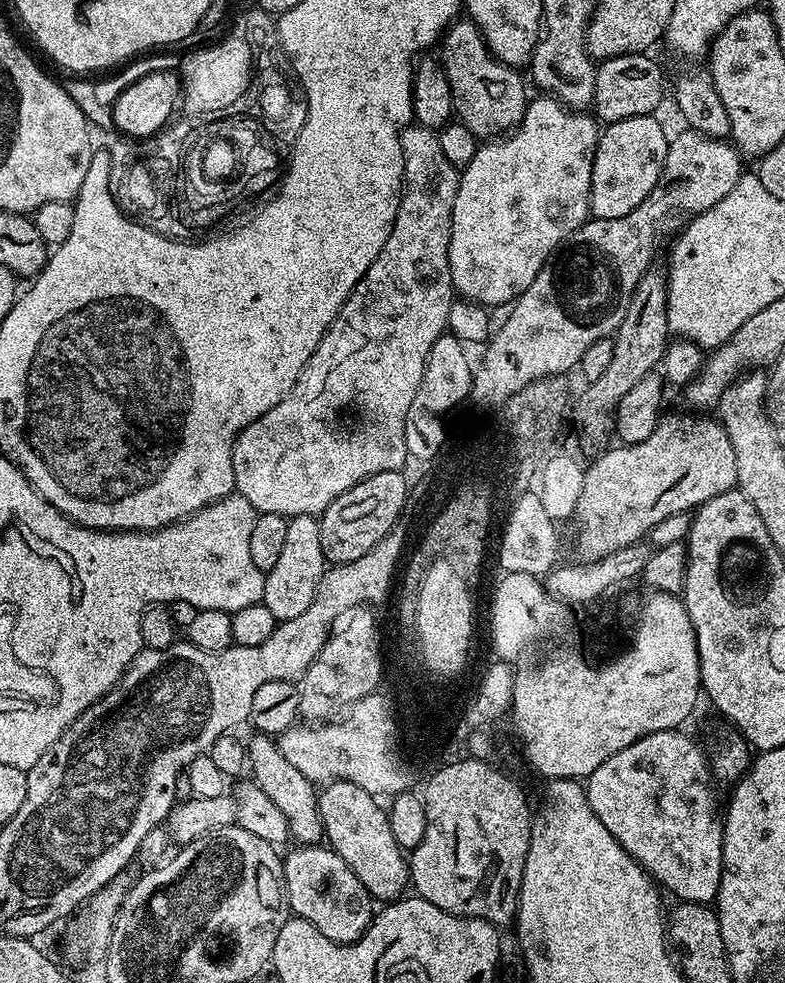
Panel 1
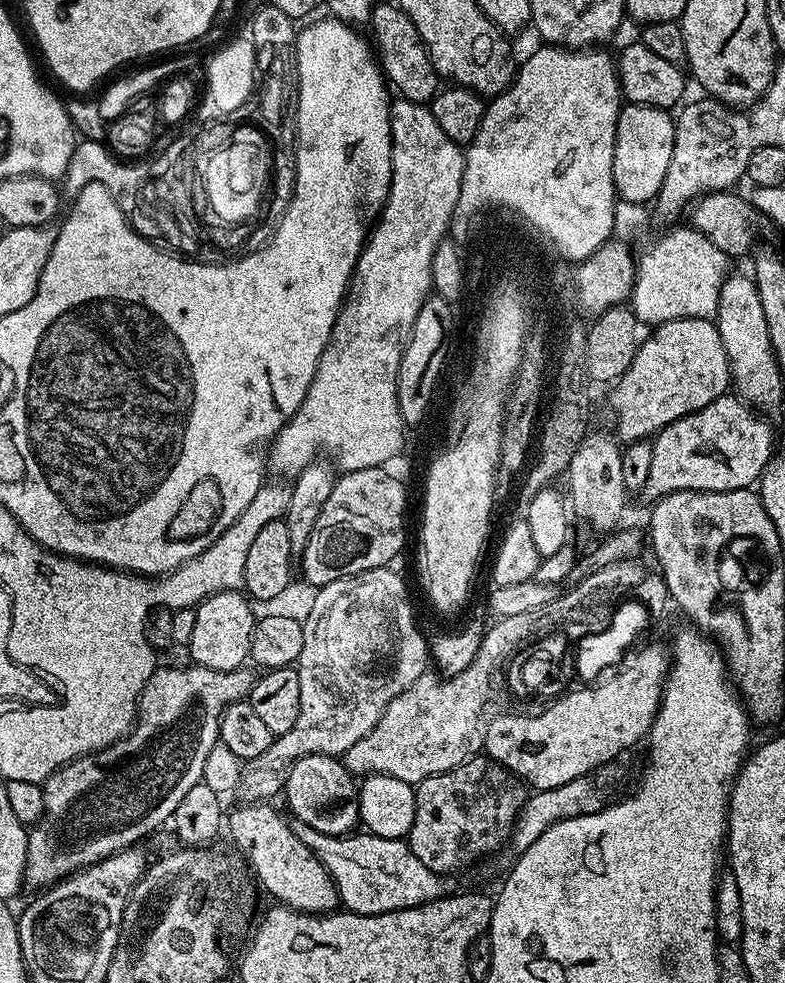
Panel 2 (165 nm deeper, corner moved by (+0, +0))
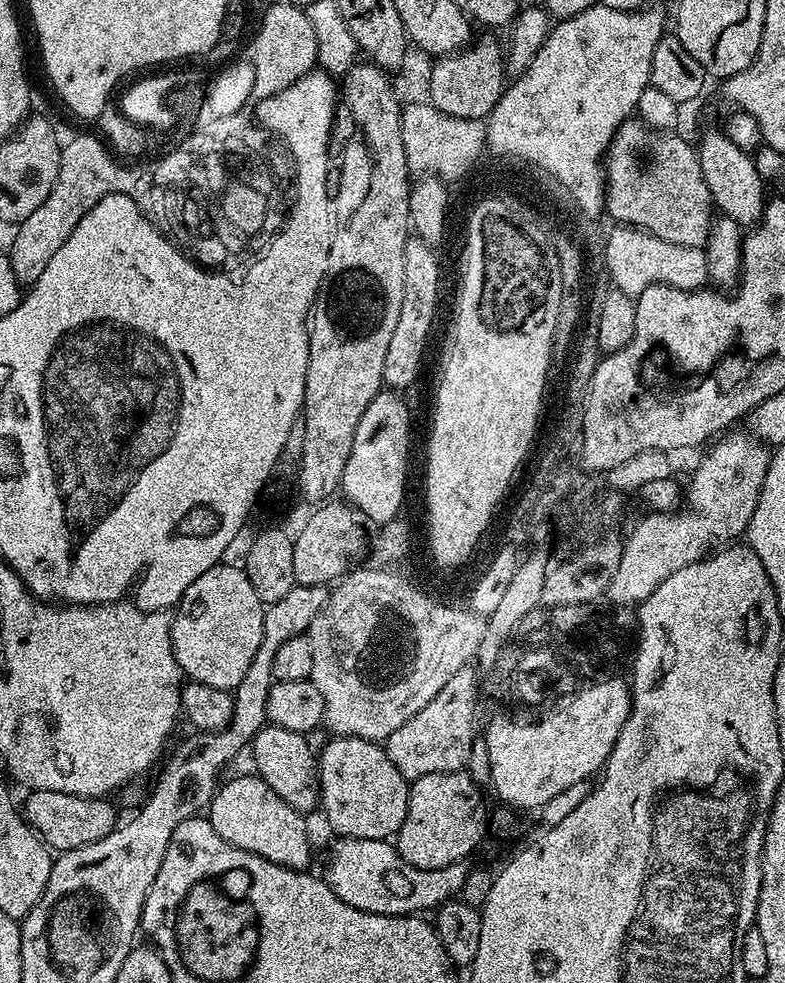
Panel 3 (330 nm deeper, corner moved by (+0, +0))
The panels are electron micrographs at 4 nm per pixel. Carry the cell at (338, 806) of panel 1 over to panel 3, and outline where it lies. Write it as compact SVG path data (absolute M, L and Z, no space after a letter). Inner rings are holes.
M265 726L252 739L250 751L252 760L256 763L255 775L274 790L294 810L301 814L317 811L320 802L320 774L318 771L318 756L308 745L309 737L303 732L286 730L275 726Z

